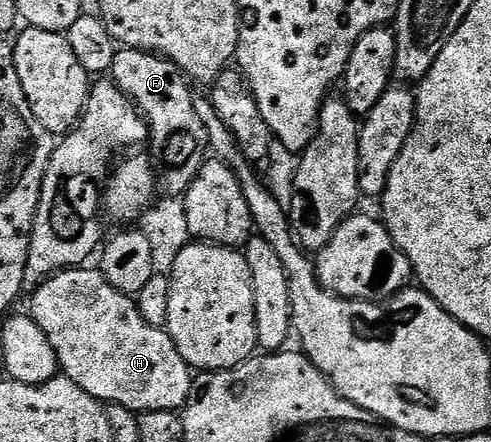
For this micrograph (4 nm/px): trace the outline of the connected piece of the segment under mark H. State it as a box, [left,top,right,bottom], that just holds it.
[31,269,194,412]

